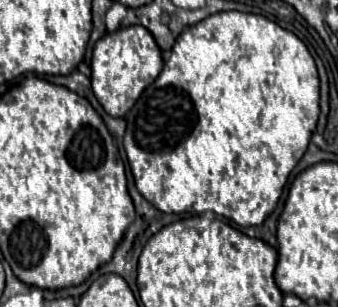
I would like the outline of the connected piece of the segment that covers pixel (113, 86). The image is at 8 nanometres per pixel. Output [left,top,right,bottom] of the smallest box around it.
[90,26,164,118]

